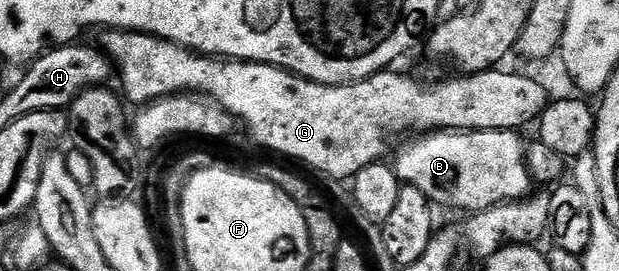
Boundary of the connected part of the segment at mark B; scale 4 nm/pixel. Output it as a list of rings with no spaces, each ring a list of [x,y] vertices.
[[[433,131],[423,137],[413,138],[416,139],[413,143],[408,143],[400,152],[395,152],[396,175],[401,184],[422,189],[429,203],[457,207],[465,213],[488,211],[509,201],[526,200],[534,184],[524,156],[526,143],[518,136],[516,131]]]

